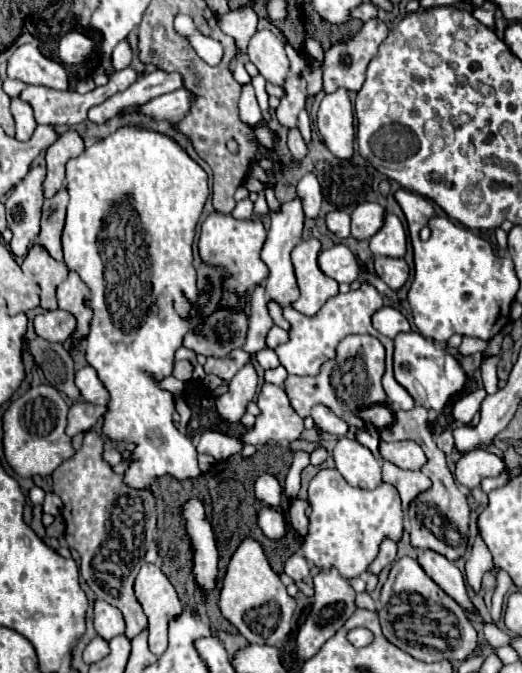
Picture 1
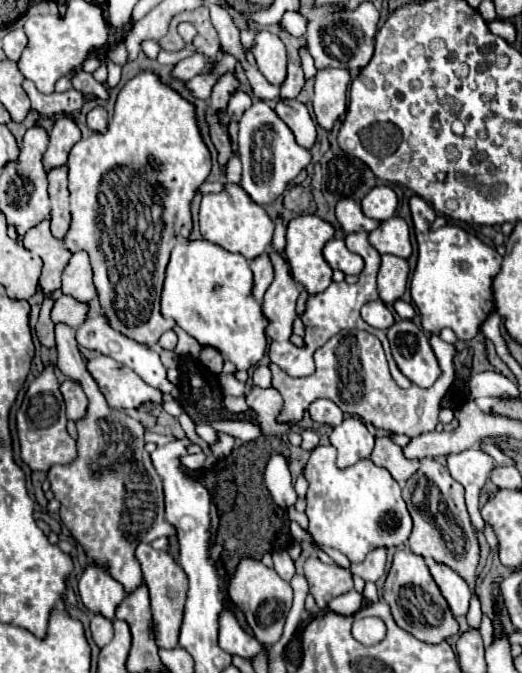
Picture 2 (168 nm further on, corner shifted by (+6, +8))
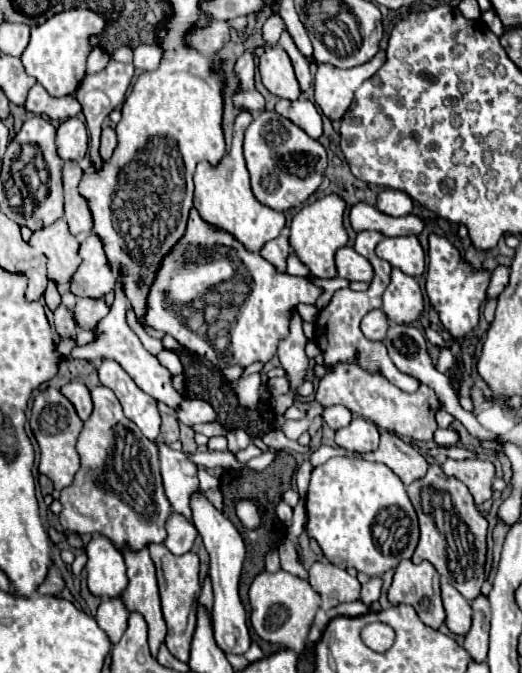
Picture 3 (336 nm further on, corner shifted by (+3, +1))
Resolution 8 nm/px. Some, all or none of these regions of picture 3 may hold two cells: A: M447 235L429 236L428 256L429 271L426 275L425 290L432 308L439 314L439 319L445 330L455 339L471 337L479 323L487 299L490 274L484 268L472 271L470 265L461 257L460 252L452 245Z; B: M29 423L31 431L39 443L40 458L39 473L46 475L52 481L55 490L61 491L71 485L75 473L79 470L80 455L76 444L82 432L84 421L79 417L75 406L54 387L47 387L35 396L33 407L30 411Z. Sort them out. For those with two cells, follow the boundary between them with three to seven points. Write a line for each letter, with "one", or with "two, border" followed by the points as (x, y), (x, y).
A: one
B: one

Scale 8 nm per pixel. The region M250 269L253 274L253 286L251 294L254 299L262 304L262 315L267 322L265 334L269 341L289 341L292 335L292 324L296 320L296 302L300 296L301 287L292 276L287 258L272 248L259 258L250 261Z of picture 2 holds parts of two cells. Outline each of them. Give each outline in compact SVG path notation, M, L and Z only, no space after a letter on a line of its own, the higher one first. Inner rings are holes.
M268 248L269 262L272 263L273 279L263 296L262 315L267 322L265 334L269 341L289 341L292 324L296 320L296 302L301 287L292 276L287 258Z
M268 253L251 260L250 269L253 274L252 297L262 304L264 293L273 279L272 263L269 262Z

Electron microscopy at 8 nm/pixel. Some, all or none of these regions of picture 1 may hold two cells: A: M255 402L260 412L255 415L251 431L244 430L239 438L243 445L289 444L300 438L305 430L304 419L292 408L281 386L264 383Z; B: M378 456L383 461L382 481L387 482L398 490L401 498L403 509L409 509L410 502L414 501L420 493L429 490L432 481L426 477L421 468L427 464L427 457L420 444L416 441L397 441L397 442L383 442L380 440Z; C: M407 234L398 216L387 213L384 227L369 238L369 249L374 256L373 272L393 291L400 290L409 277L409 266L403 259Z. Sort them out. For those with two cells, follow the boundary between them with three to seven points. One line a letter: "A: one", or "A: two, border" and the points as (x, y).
A: one
B: two, border (382, 460), (388, 459), (405, 469), (420, 470)
C: two, border (374, 257), (383, 255), (386, 257), (402, 258)

